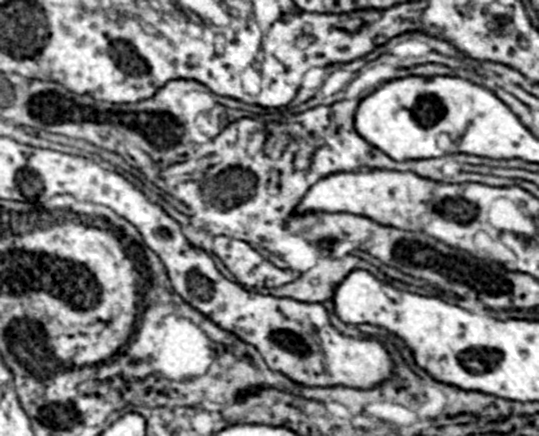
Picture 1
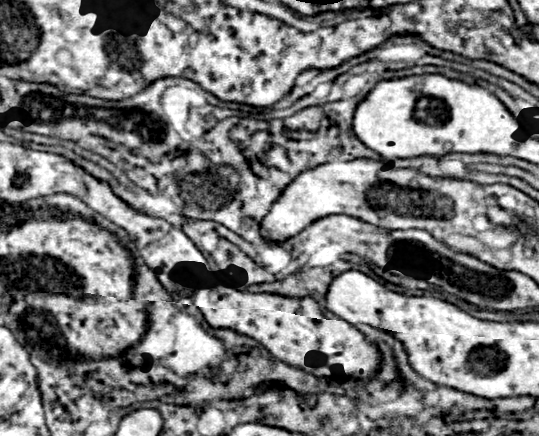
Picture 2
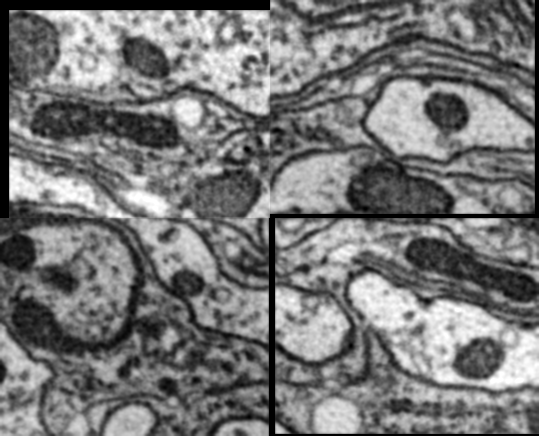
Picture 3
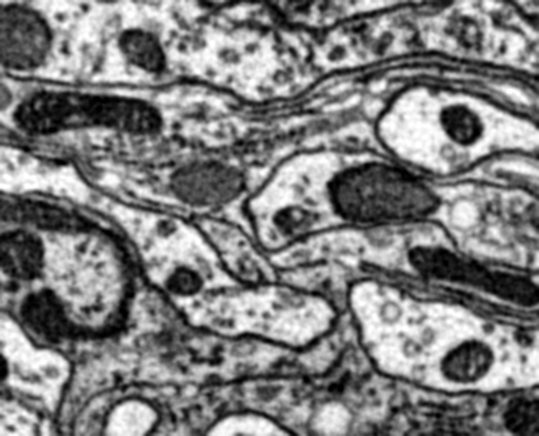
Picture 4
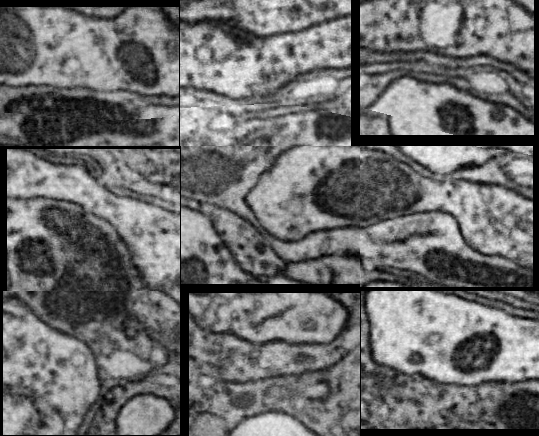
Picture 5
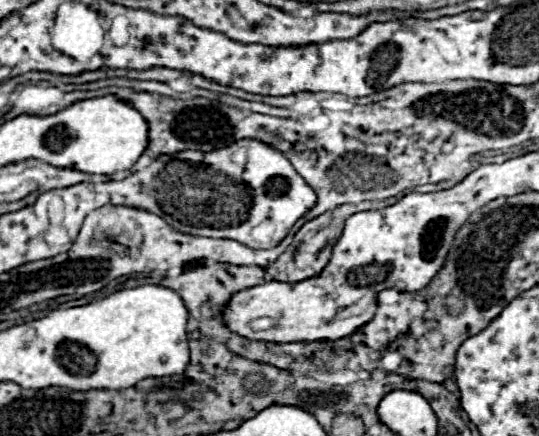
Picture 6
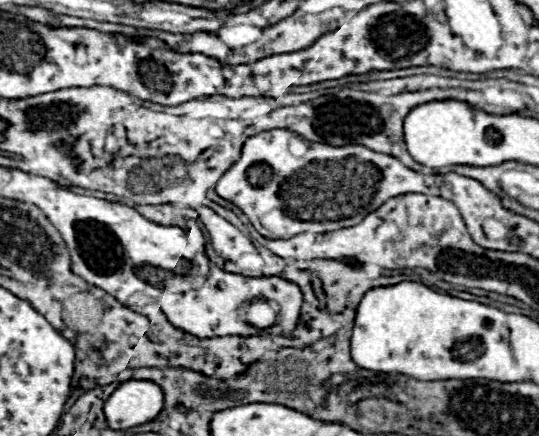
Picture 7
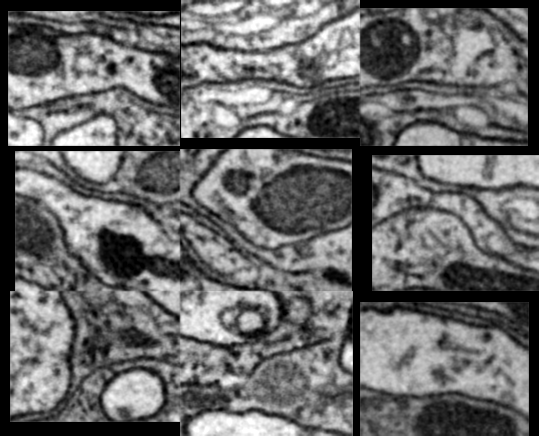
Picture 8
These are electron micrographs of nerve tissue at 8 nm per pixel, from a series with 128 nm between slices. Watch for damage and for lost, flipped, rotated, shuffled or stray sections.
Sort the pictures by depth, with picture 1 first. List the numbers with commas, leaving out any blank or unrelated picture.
1, 2, 3, 4, 5, 6, 7, 8

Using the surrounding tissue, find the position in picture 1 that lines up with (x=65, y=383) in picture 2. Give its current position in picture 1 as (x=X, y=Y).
(x=55, y=382)

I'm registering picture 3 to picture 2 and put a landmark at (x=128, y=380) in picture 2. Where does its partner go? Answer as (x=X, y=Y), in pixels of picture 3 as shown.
(x=117, y=379)

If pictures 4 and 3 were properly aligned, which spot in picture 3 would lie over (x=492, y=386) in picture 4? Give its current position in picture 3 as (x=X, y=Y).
(x=497, y=383)

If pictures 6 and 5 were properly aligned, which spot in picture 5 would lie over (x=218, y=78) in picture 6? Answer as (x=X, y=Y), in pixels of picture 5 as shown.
(x=300, y=77)

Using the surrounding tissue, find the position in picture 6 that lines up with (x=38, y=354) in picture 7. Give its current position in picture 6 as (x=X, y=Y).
(x=495, y=347)

